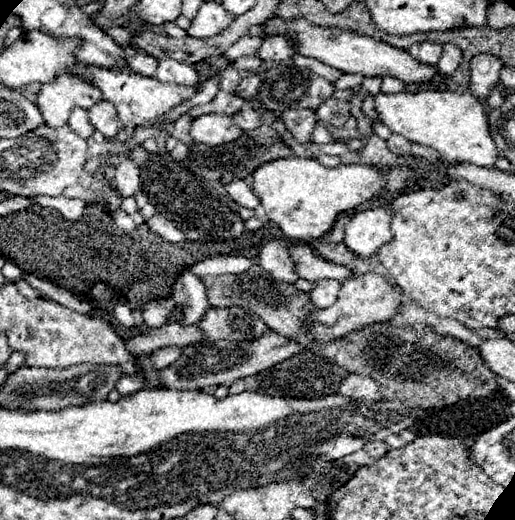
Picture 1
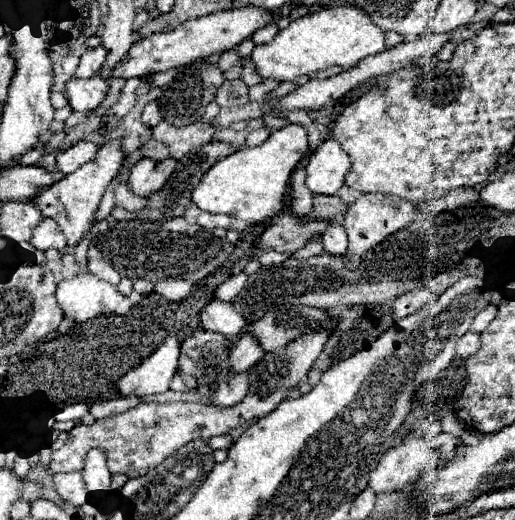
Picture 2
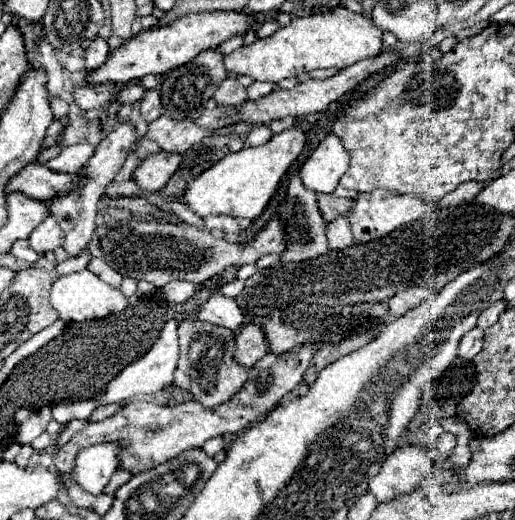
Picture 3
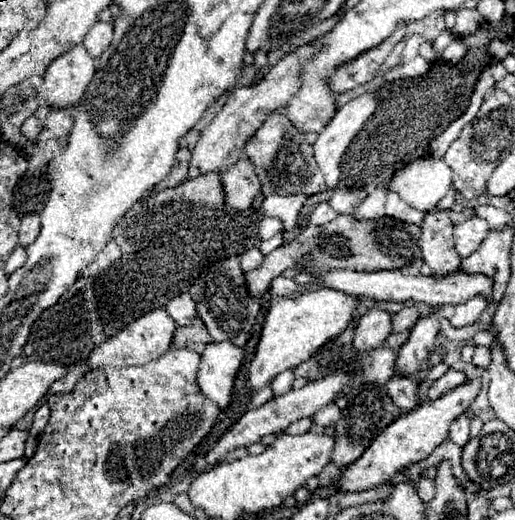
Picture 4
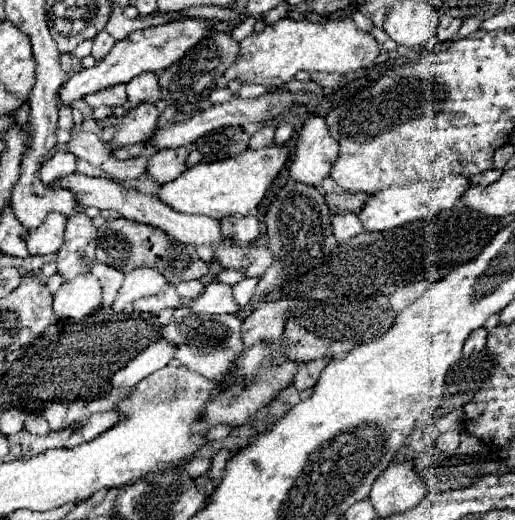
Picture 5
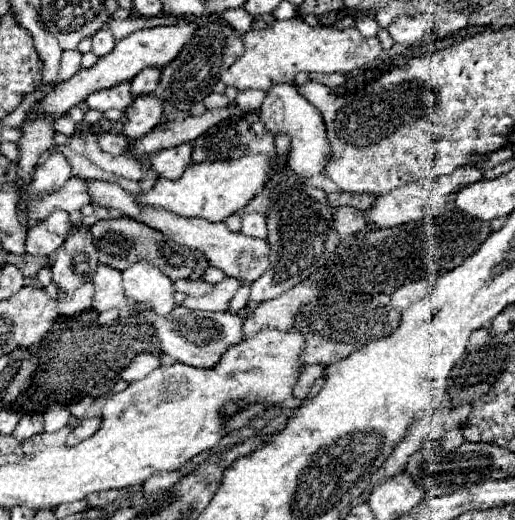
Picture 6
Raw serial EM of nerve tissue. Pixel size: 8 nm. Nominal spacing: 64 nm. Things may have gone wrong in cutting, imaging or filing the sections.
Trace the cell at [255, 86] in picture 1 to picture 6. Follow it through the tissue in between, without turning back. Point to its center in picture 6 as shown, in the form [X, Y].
[147, 82]

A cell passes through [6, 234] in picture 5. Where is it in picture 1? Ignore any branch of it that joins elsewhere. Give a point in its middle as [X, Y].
[77, 121]

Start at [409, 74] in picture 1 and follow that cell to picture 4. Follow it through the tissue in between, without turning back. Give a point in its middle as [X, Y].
[408, 438]

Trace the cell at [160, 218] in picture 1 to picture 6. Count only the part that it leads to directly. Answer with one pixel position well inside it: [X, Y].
[190, 288]

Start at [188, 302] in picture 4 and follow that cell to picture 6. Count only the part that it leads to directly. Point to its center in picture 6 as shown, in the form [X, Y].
[349, 221]

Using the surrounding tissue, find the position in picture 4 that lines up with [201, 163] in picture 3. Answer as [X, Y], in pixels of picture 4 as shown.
[335, 341]

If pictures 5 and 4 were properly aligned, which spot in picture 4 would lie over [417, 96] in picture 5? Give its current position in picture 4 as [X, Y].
[140, 456]

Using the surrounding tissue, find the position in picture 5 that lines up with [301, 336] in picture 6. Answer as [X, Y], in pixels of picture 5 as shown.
[301, 336]

